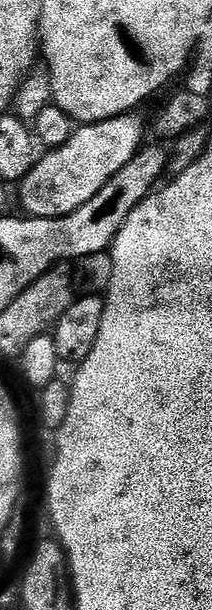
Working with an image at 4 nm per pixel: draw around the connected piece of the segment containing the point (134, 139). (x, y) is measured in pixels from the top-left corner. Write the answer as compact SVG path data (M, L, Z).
M131 112L103 122L79 125L68 144L46 150L17 187L16 202L22 205L21 213L32 218L59 218L88 204L88 200L92 200L92 196L96 196L96 192L100 192L100 188L104 188L108 180L112 180L112 176L116 176L116 172L120 172L120 168L124 168L124 164L132 161L142 149L142 137L146 130L148 134L148 126L138 116Z

